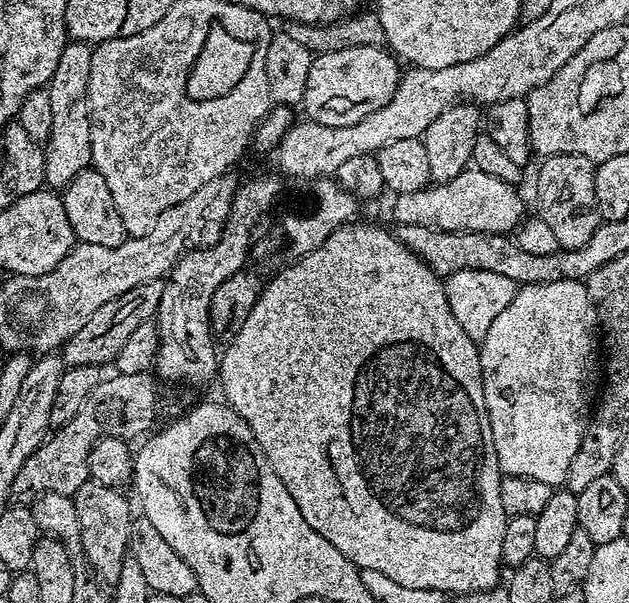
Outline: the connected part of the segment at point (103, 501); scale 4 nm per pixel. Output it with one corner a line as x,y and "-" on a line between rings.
95,481
83,484
71,496
75,504
77,519
81,525
81,552
90,571
94,570
96,577
102,583
116,583
119,571
123,569
129,545
129,533
133,527
135,510
129,507
127,499
116,486
104,486

